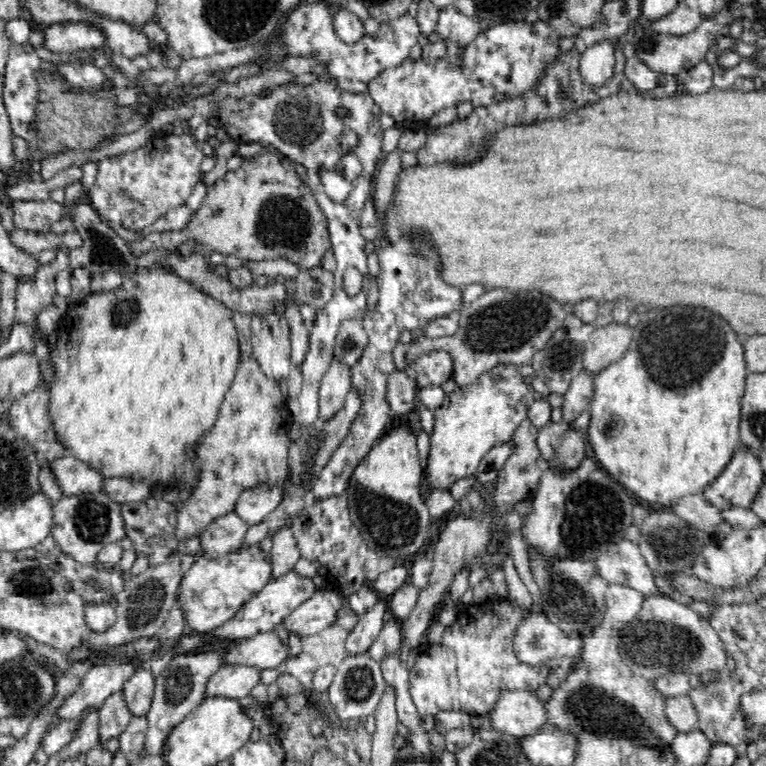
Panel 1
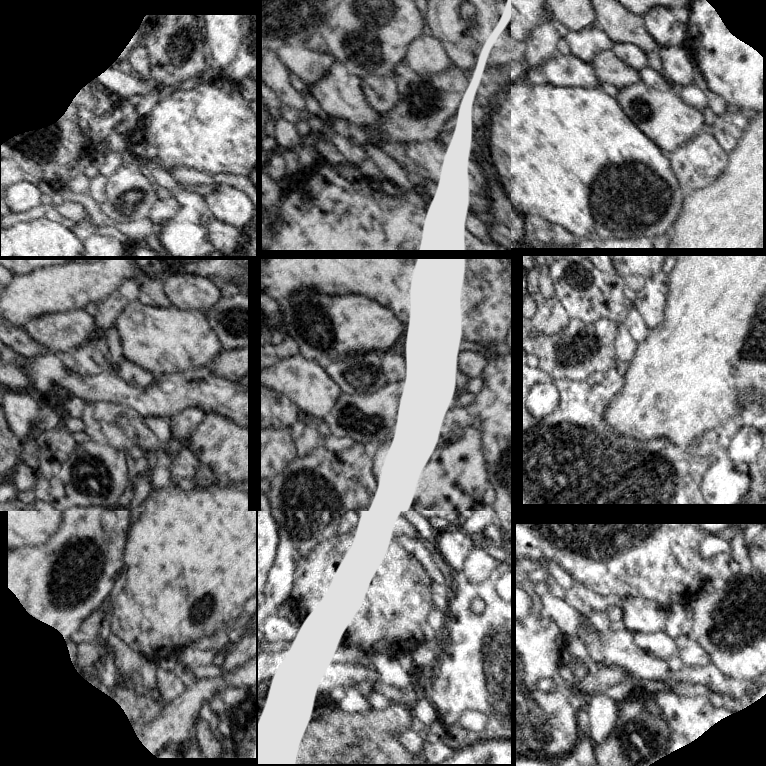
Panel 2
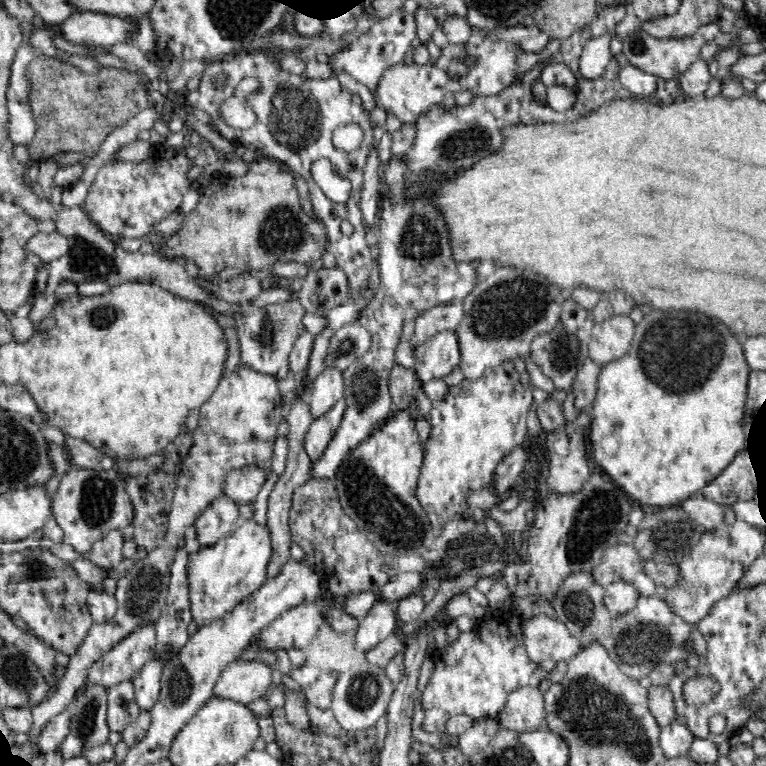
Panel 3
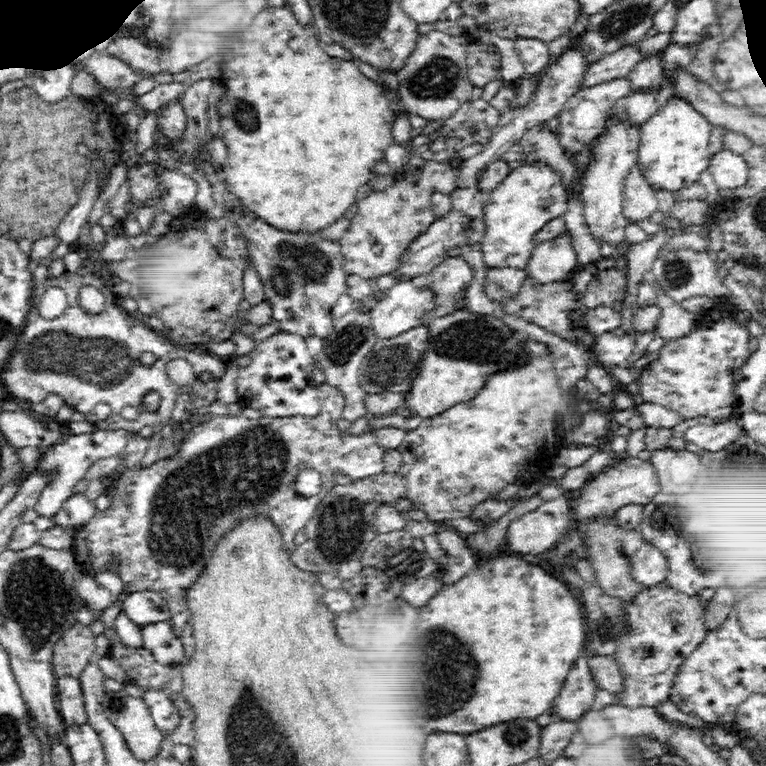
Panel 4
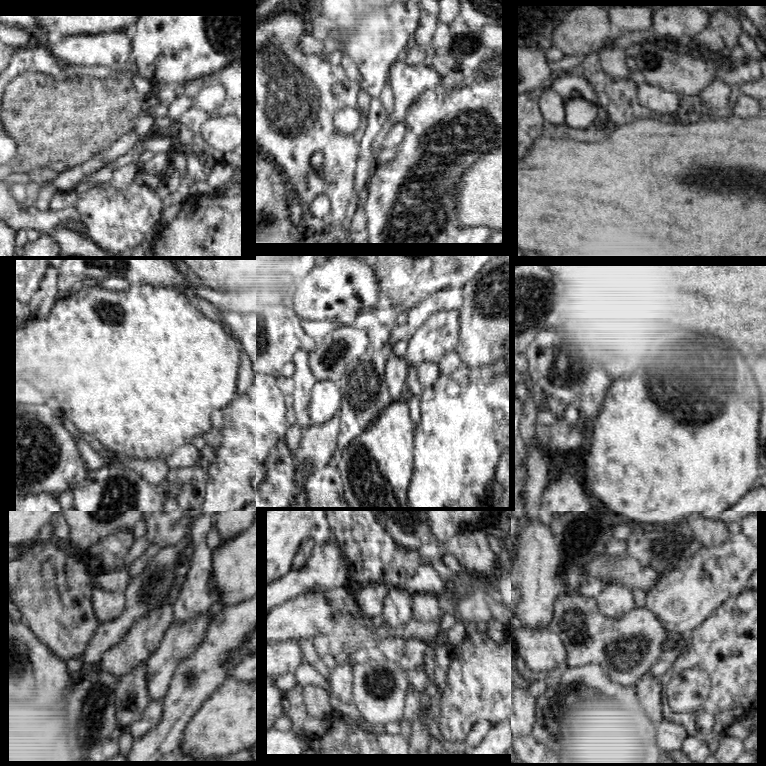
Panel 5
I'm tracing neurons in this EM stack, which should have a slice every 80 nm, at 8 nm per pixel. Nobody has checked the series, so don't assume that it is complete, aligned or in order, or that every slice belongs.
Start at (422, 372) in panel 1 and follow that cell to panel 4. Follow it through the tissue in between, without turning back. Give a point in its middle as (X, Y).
(160, 525)

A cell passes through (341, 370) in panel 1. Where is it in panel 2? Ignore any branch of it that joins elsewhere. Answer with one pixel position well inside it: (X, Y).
(312, 391)

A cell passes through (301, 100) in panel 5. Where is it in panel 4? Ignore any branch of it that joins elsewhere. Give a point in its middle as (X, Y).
(89, 359)

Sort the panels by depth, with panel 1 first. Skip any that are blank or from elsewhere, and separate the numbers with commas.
1, 3, 5, 4, 2

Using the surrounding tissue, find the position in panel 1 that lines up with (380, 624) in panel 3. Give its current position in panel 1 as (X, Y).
(373, 621)

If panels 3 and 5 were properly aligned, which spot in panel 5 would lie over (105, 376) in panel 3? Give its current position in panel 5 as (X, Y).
(121, 372)

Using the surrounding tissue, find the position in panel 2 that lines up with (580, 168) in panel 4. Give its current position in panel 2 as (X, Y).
(91, 308)

